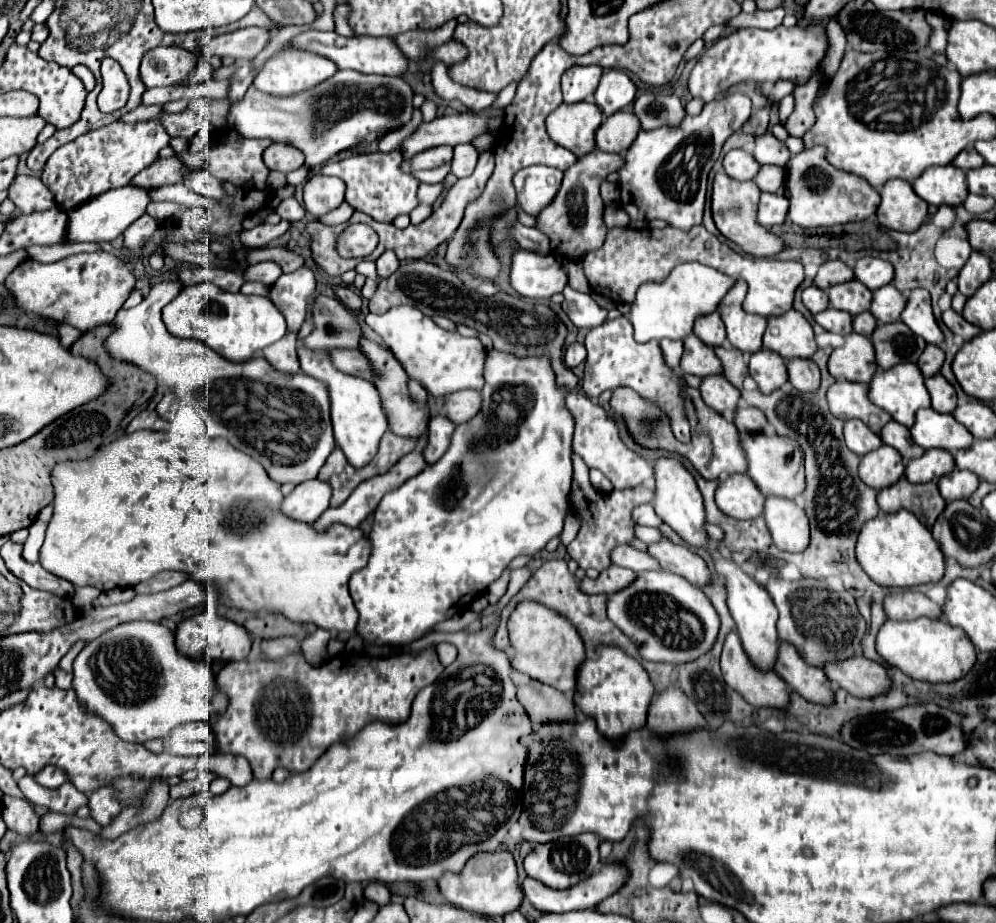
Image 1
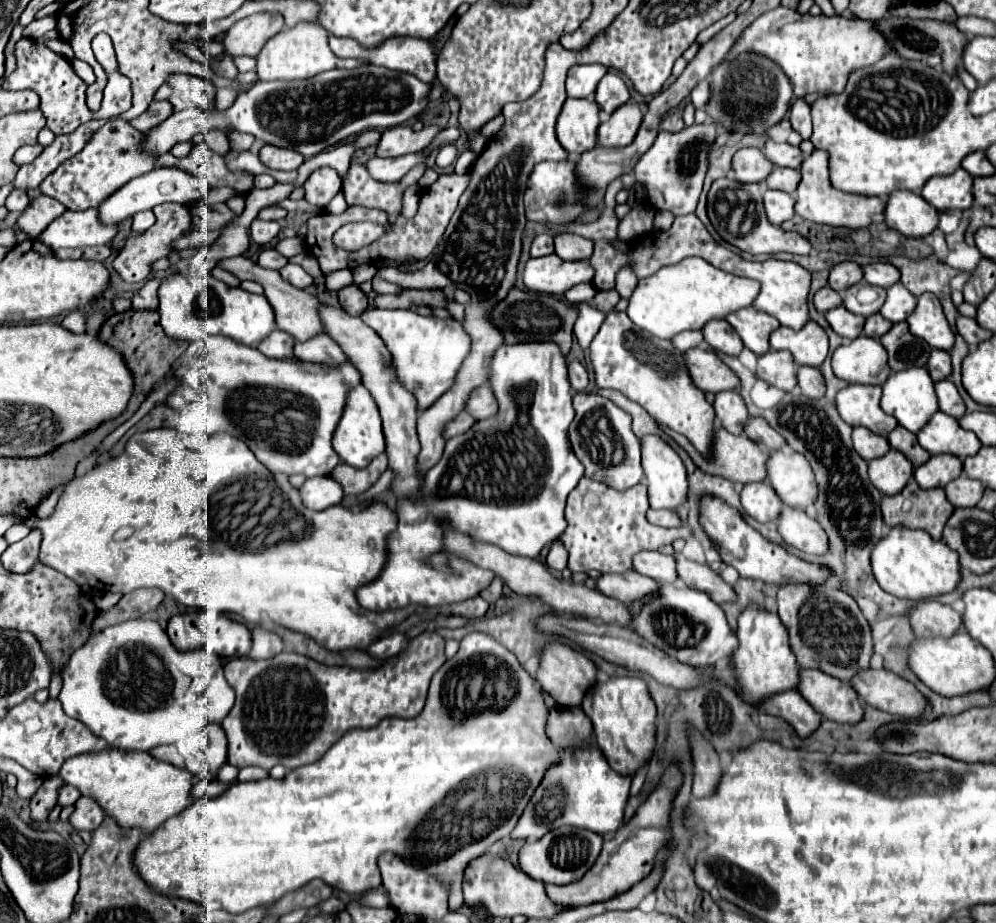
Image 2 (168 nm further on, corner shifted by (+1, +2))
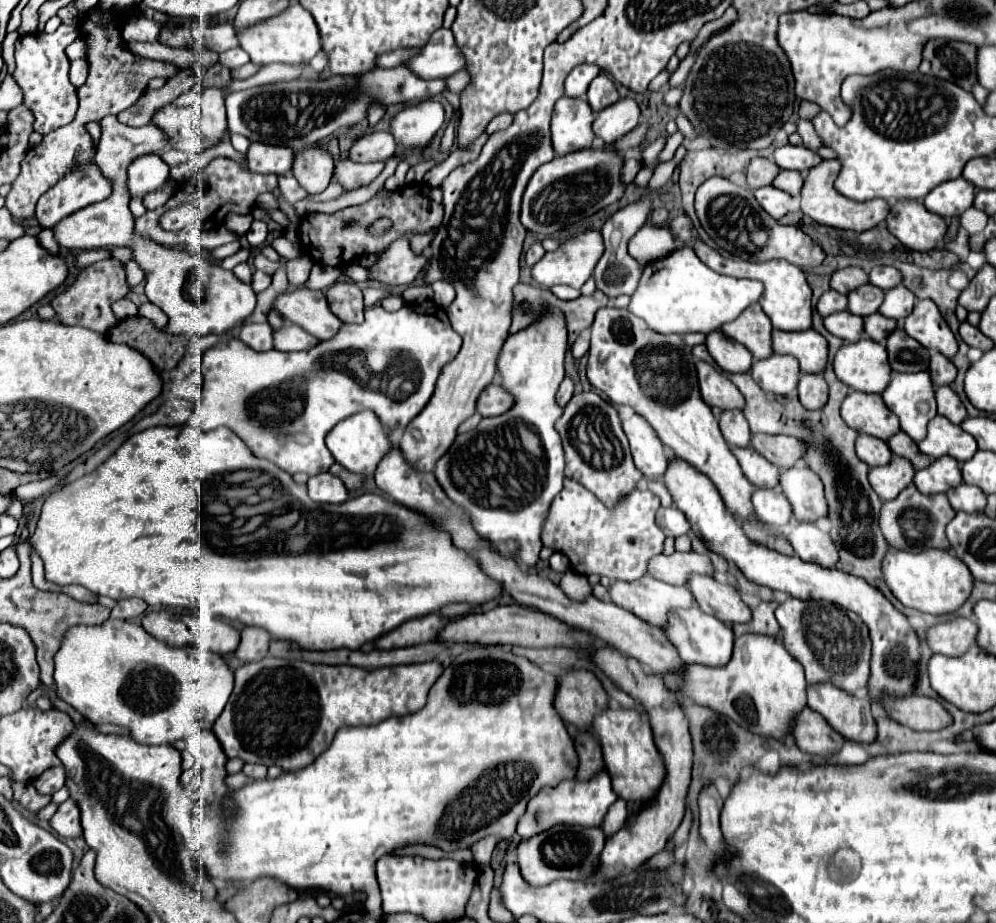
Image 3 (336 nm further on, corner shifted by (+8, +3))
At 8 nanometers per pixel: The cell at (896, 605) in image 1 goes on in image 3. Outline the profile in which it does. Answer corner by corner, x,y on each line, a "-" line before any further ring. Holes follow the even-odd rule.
953,618
943,624
935,624
927,628
925,640
929,648
937,654
965,654
969,646
975,644
975,622
969,618

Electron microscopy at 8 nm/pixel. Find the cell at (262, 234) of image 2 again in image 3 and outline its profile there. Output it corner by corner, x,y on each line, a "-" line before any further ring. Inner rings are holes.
253,220
251,228
249,228
249,232
245,236
247,236
251,246
261,246
265,242
265,238
267,238
267,224
263,220

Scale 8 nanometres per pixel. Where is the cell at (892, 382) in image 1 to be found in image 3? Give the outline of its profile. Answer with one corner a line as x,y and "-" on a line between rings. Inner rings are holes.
927,372
917,374
891,374
891,382
885,388
883,402
899,418
901,430
915,442
927,434
927,422
937,414
935,390

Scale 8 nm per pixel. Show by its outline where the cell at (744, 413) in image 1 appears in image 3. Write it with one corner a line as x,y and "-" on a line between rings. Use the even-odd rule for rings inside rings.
753,434
751,446
781,470
793,466
795,460
799,460
805,450
803,442
799,442
797,438
773,434

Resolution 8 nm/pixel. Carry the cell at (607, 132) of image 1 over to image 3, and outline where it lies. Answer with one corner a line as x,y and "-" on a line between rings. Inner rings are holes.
621,98
619,102
607,106
603,112
597,114
593,122
593,132
605,144
613,144
627,132
631,132
639,124
639,106
633,98

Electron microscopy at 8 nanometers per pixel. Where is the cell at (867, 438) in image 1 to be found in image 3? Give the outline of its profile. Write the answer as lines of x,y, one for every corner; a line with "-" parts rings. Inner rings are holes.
859,434
855,440
855,450
857,456
867,464
867,466
883,466
887,464
889,458
889,446
885,440
879,440
875,436

